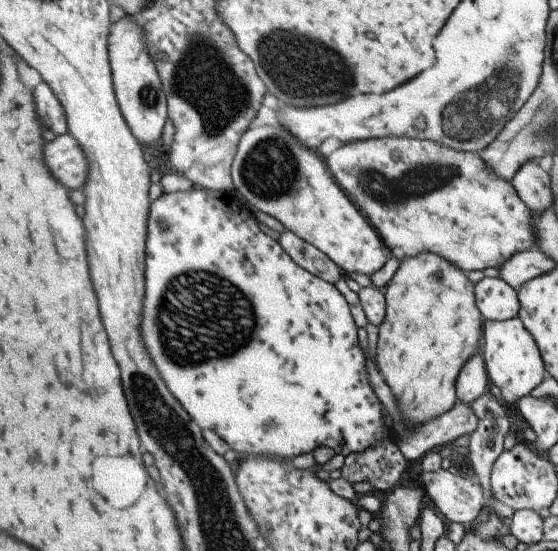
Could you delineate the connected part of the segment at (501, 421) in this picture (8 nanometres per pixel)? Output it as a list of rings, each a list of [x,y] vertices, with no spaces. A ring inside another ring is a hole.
[[[487,389],[480,397],[477,397],[469,404],[469,406],[472,408],[473,414],[478,418],[478,425],[467,440],[468,456],[465,461],[471,466],[473,475],[481,485],[484,507],[489,506],[493,501],[493,495],[491,494],[491,487],[489,484],[491,465],[502,451],[502,440],[504,436],[509,433],[508,427],[510,427],[510,425],[508,424],[506,406],[501,406],[500,403],[496,402],[496,399]]]

